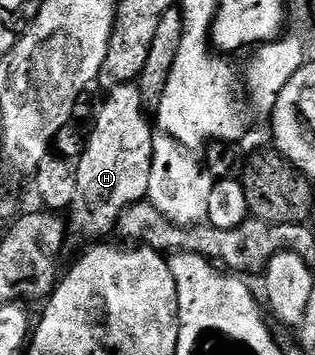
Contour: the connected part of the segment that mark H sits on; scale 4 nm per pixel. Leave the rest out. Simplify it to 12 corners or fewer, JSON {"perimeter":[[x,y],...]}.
{"perimeter":[[136,83],[96,109],[67,224],[113,232],[149,195],[153,124]]}

